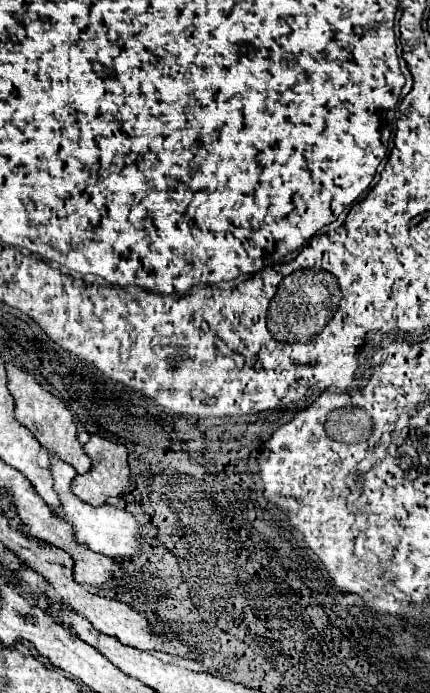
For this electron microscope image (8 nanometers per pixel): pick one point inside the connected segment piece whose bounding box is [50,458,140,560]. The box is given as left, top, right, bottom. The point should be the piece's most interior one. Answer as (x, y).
(108, 530)

